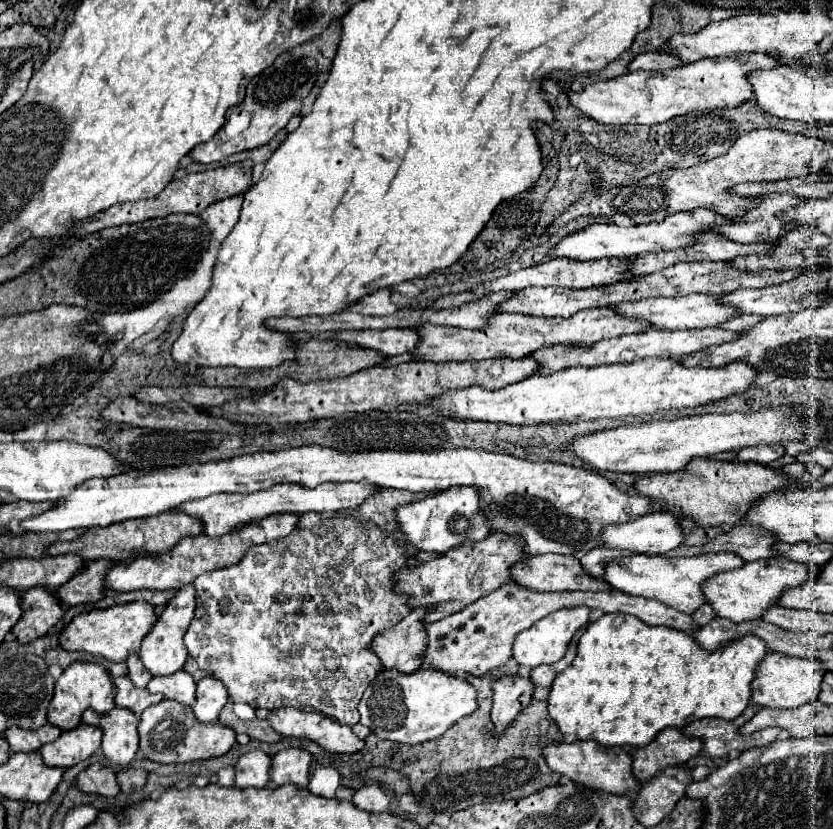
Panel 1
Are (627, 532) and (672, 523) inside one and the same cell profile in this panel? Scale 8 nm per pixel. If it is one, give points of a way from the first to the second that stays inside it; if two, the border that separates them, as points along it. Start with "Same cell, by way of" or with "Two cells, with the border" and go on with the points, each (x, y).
Same cell, by way of (634, 529)

